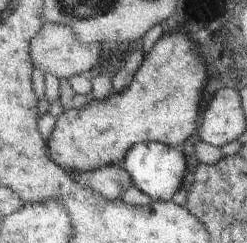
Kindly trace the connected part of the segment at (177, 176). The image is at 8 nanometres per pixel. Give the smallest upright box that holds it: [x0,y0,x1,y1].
[122,142,188,202]

